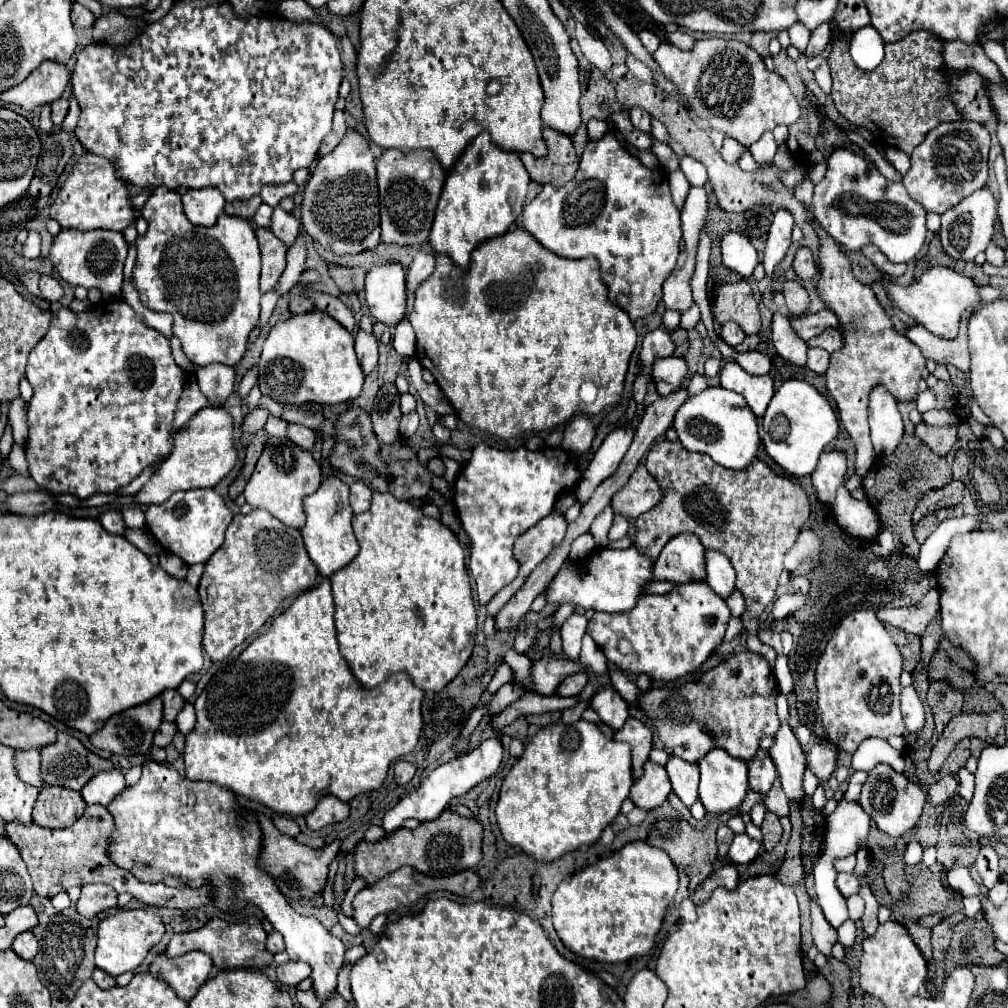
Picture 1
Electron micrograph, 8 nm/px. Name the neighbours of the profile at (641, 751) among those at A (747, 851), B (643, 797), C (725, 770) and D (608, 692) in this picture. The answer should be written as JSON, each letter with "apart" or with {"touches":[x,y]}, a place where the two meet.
{"A":"apart","B":{"touches":[643,771]},"C":"apart","D":{"touches":[623,724]}}

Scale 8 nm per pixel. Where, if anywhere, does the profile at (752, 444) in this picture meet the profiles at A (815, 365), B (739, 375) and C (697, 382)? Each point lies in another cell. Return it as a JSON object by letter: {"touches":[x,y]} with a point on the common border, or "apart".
{"A":"apart","B":{"touches":[743,398]},"C":{"touches":[699,392]}}

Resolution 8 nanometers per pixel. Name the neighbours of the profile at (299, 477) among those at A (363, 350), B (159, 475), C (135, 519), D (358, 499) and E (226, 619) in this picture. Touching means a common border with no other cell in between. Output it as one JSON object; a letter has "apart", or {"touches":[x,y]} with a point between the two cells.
{"A":"apart","B":"apart","C":"apart","D":"apart","E":{"touches":[277,518]}}

